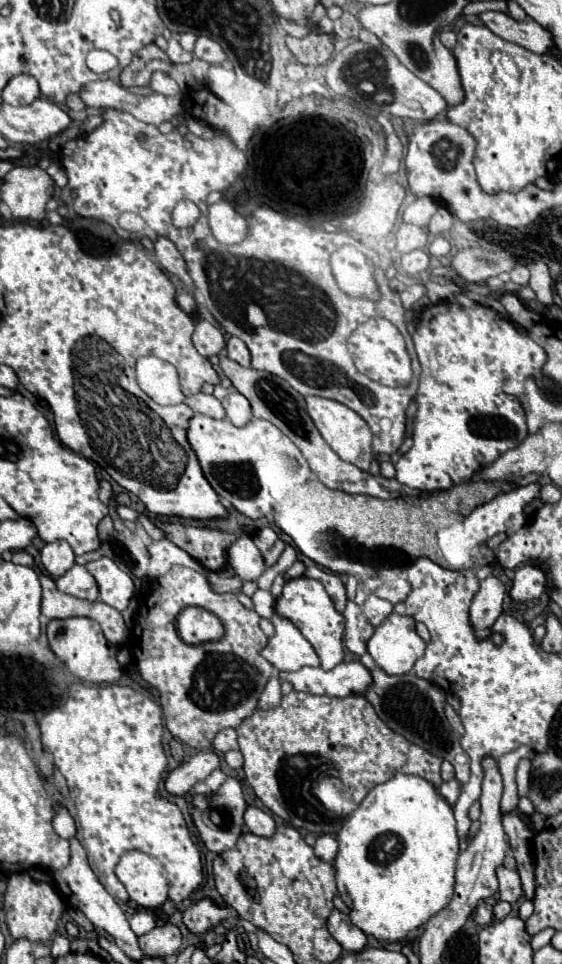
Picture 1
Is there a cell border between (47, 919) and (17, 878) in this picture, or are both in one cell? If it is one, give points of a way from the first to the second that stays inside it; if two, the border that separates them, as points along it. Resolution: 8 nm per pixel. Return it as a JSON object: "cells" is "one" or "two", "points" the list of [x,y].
{"cells":"one","points":[[27,919]]}

